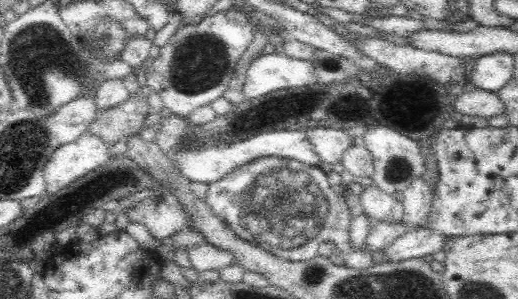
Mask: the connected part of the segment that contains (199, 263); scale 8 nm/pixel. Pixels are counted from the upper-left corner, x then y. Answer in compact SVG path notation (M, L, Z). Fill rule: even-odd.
M209 242L187 249L188 257L197 271L213 271L225 269L229 265L237 264L235 256L229 250L215 247Z

